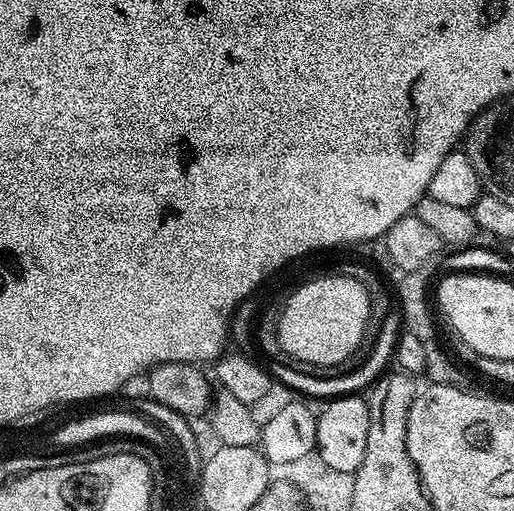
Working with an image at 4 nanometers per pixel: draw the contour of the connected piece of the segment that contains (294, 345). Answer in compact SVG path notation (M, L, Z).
M341 273L324 275L304 283L289 299L283 300L277 337L281 352L300 365L335 367L349 359L358 349L372 313L368 291L354 277Z

